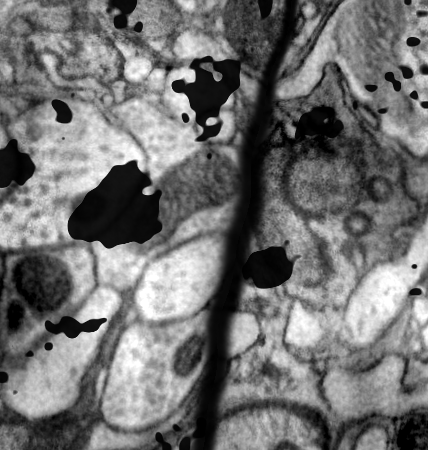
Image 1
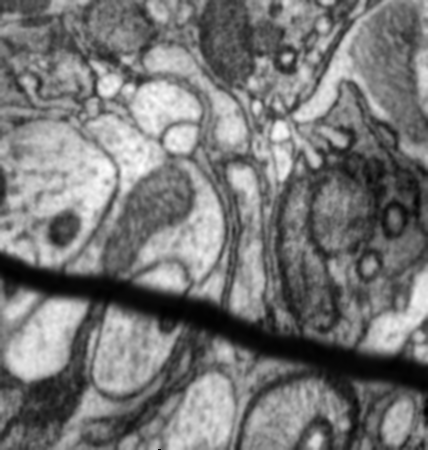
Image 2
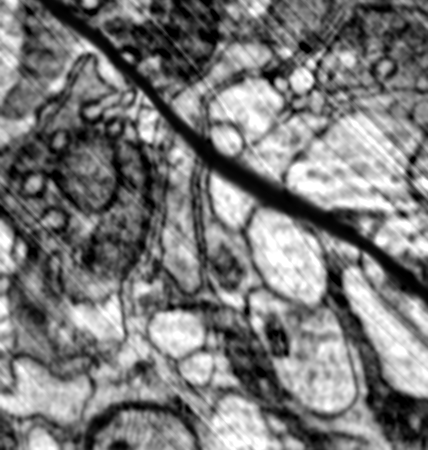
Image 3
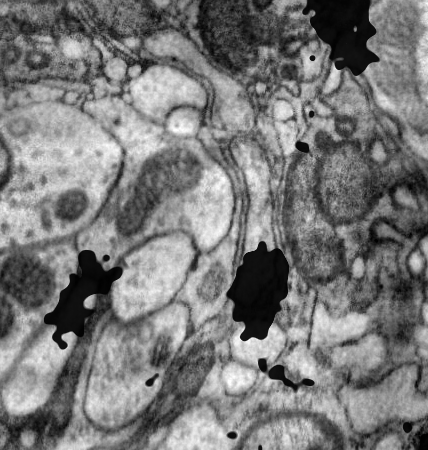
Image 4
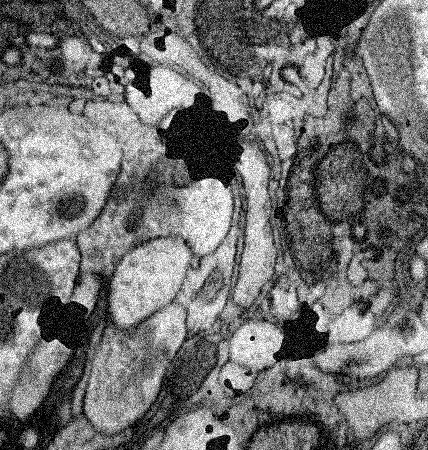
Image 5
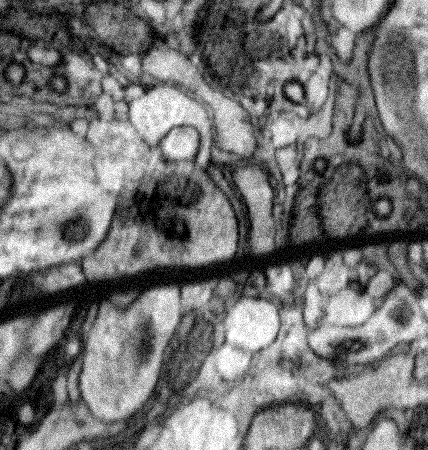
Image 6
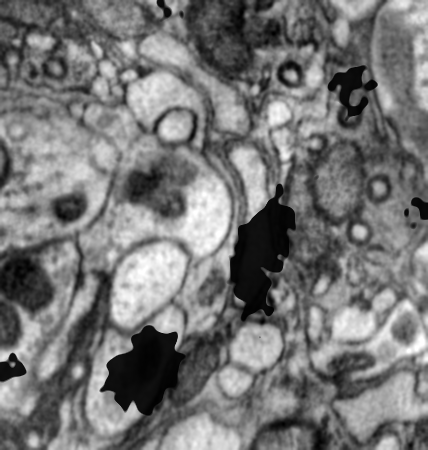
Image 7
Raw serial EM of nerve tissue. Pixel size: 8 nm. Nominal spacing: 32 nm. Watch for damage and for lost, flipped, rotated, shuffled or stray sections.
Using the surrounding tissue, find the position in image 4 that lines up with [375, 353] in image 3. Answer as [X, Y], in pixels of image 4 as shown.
[64, 368]

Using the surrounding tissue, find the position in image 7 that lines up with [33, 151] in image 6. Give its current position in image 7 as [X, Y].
[29, 130]

